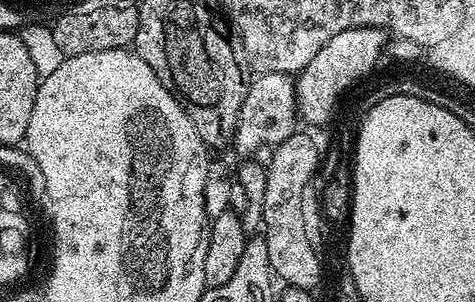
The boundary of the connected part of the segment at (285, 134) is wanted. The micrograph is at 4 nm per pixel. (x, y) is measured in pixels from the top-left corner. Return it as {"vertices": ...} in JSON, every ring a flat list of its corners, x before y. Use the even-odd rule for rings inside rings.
{"vertices":[[287,72,257,74,249,81,247,98,239,110,239,122,233,135,232,147,237,148,238,157,249,158,264,144,275,146,286,140,298,127,297,86,294,77]]}

